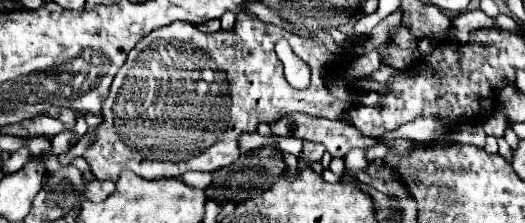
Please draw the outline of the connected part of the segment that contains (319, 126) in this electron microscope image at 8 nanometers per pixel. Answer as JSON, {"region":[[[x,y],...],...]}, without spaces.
{"region":[[[301,112],[293,114],[291,120],[281,118],[279,122],[271,124],[271,130],[277,136],[293,134],[303,140],[307,138],[313,142],[321,142],[321,144],[325,144],[325,148],[331,156],[339,156],[339,158],[343,158],[353,148],[369,148],[369,146],[381,142],[381,138],[363,136],[351,124],[345,124],[341,120],[339,122],[321,120],[321,118],[315,118],[309,114],[301,114]]]}

